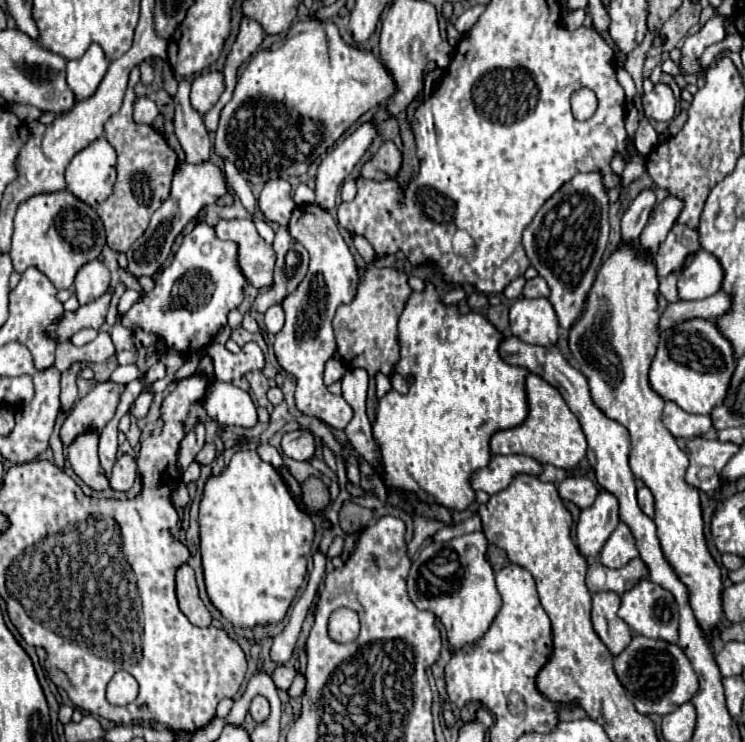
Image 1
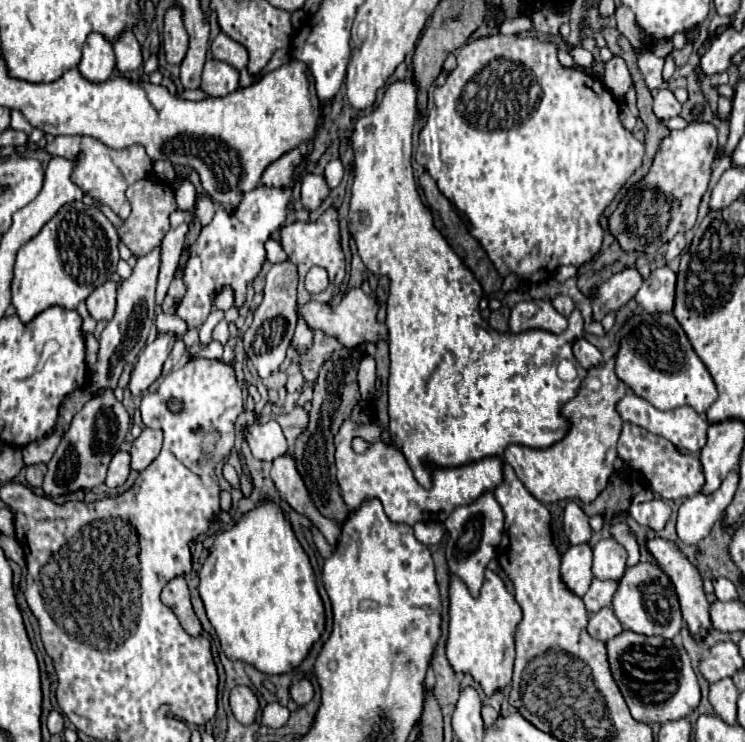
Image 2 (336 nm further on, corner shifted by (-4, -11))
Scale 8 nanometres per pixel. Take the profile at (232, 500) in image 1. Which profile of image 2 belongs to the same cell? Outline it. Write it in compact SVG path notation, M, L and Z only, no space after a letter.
M262 498L260 506L246 512L232 530L216 536L200 572L198 590L224 654L230 660L246 660L266 674L284 674L296 668L324 630L324 604L316 590L310 560L302 550L284 508L268 498Z

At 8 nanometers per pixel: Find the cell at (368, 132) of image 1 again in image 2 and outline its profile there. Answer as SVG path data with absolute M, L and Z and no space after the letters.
M306 174L302 180L302 204L306 210L316 210L330 194L326 178L322 174Z

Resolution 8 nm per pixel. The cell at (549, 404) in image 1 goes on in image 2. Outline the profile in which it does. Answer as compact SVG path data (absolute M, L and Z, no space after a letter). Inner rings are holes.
M616 356L606 360L602 366L590 368L588 376L586 376L586 382L578 390L578 396L574 396L570 402L566 402L560 410L560 414L570 424L566 436L560 442L556 442L548 448L528 448L528 446L512 444L504 450L504 462L512 464L516 476L522 480L522 484L528 488L528 492L536 500L540 500L542 504L552 504L552 502L560 502L560 500L574 500L574 498L578 498L582 502L592 502L600 494L600 490L606 486L608 476L614 472L614 464L616 464L616 458L618 458L616 442L618 442L618 436L620 436L620 430L622 430L622 420L616 412L616 404L626 394L626 384L616 376ZM592 378L600 380L600 390L598 392L586 388L586 382L592 380Z

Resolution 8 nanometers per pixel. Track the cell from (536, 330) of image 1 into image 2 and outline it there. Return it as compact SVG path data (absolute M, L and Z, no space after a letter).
M530 300L520 302L512 308L510 314L510 332L520 334L526 330L546 330L552 334L564 332L568 320L558 314L550 302L546 300Z

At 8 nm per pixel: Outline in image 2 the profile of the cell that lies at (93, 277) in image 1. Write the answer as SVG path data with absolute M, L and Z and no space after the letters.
M108 280L102 286L98 286L86 298L86 306L94 320L110 320L114 316L114 306L116 306L116 282Z

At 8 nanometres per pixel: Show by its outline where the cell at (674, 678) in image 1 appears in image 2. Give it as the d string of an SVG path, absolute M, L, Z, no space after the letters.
M624 630L606 642L612 676L630 708L634 720L644 724L664 724L690 716L700 704L700 686L684 648L676 648L672 640L660 636L642 636Z

